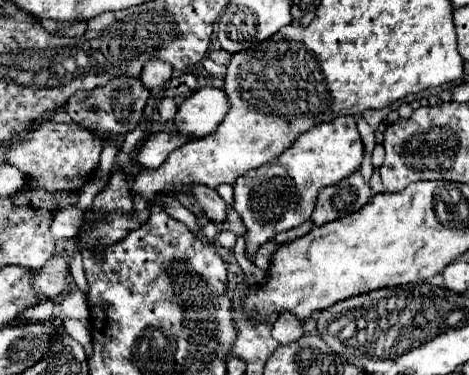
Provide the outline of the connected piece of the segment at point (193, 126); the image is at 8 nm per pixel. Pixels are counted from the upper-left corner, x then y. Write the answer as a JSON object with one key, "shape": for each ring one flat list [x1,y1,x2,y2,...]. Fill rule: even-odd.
{"shape":[[204,85,182,101,174,123,184,135,204,137,222,123,224,113,228,113,228,107,230,103,228,95,224,95,224,89]]}

